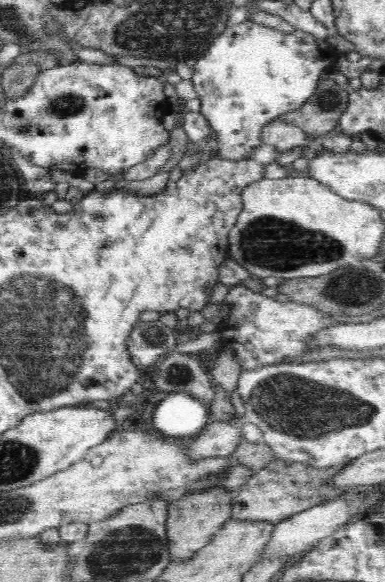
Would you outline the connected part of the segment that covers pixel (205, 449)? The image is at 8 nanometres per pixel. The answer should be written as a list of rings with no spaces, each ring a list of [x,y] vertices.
[[[237,417],[231,420],[209,421],[202,429],[202,435],[192,445],[186,447],[186,454],[192,460],[212,456],[230,456],[243,439],[244,422],[244,418]]]

